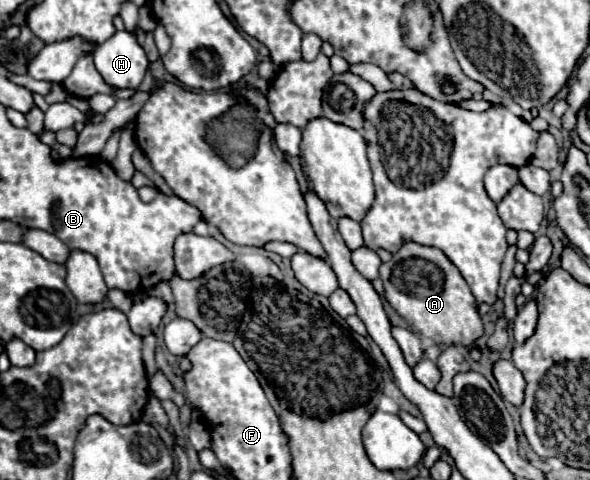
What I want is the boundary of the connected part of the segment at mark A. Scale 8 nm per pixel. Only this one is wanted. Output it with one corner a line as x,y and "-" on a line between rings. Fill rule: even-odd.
405,243
389,263
381,265
381,279
385,285
385,299
389,301
389,305
403,319
407,319
419,331
419,335
433,339
437,345
471,347
483,335
483,321
477,311
477,299
473,297
467,281
461,277
457,267
445,257
441,249
423,247
417,243
-
417,257
435,263
441,269
441,279
431,277
431,273
421,273
421,269
403,273
405,261

